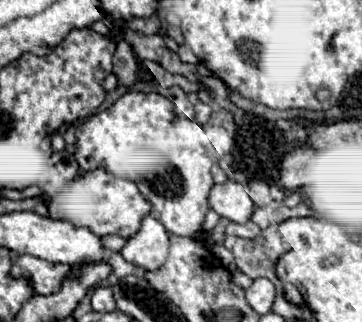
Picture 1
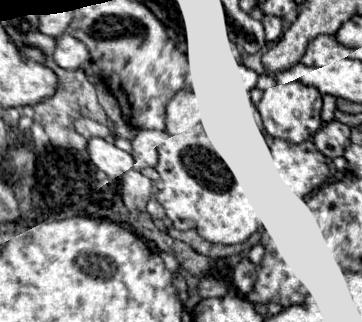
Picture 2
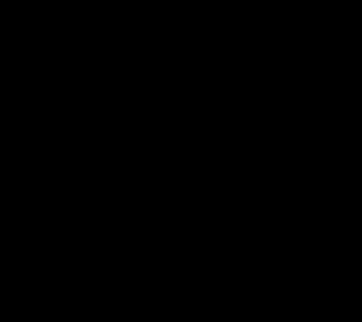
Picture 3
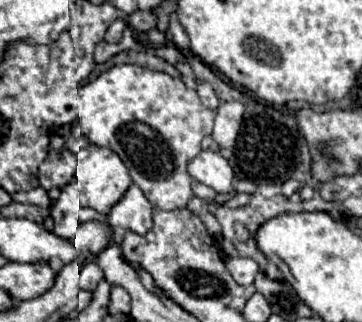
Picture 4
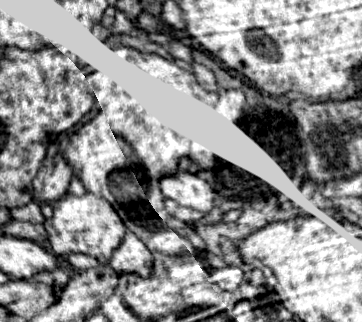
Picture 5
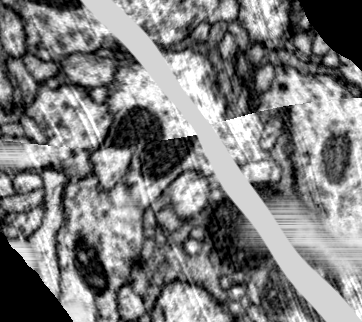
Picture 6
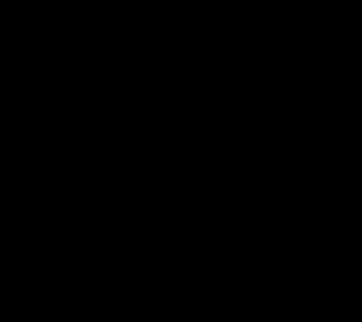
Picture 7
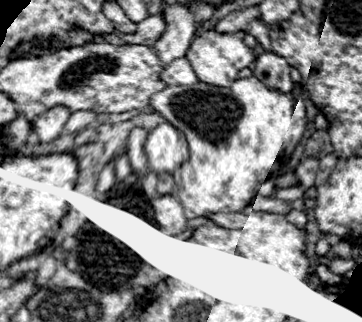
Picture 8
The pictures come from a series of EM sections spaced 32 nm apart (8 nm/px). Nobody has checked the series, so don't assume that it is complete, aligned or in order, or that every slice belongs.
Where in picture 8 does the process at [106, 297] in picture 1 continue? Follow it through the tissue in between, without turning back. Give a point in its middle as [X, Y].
[130, 3]

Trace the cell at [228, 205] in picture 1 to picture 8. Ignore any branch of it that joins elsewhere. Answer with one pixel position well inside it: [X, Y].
[164, 145]

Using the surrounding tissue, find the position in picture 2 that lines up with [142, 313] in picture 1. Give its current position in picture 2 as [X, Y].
[238, 15]

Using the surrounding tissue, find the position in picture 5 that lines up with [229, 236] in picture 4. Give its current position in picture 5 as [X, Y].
[216, 250]

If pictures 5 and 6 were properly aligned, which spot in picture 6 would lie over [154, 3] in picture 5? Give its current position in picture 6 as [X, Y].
[258, 58]

